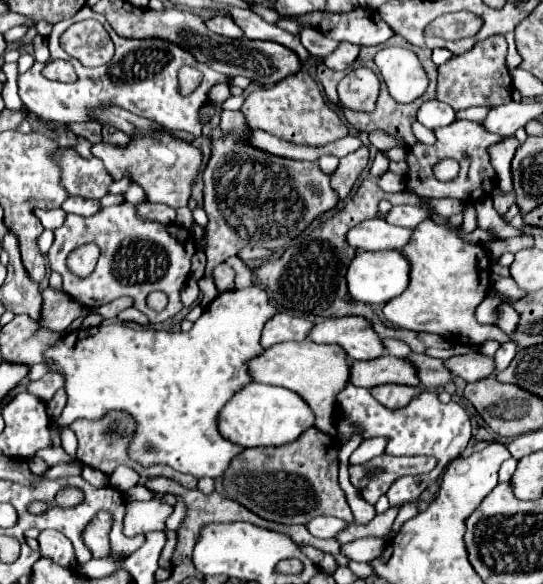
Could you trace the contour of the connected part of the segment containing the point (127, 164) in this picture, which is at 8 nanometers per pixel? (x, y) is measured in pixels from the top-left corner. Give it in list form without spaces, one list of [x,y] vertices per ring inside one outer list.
[[[168,133],[134,137],[134,141],[128,147],[98,143],[92,147],[92,155],[104,161],[106,171],[114,179],[122,179],[122,177],[130,175],[146,191],[150,203],[164,203],[172,209],[188,207],[192,187],[204,165],[200,149],[196,149],[194,145],[186,143],[184,139],[178,139]]]

